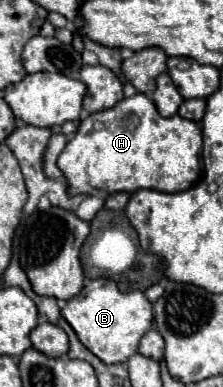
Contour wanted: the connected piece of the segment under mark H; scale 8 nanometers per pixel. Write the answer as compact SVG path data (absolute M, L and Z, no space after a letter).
M146 94L120 100L116 106L94 112L80 122L76 136L58 158L58 168L68 178L68 192L108 196L114 192L136 192L140 188L160 192L182 192L202 176L202 130L194 120L178 114L164 118Z

